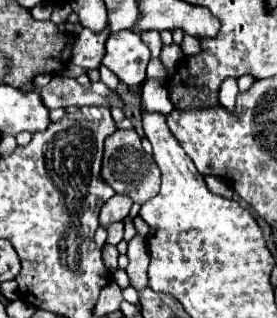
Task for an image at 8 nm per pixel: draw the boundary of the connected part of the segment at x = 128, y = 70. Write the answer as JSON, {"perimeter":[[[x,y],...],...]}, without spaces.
{"perimeter":[[[120,30],[106,40],[106,56],[102,64],[110,68],[122,82],[140,84],[150,62],[148,46],[132,30]]]}

